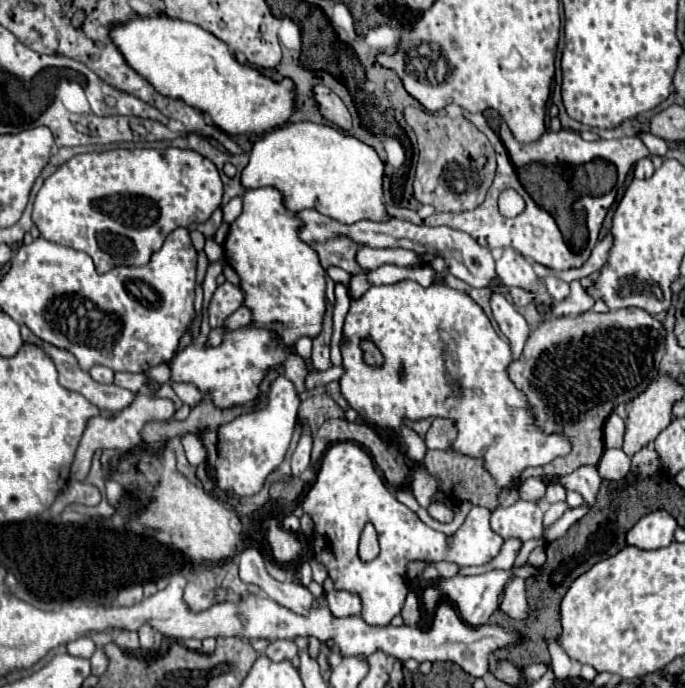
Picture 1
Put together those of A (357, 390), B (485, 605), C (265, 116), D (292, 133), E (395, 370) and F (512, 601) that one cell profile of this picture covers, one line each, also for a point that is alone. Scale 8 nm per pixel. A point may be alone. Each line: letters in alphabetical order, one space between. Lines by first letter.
A E
B
C
D
F

